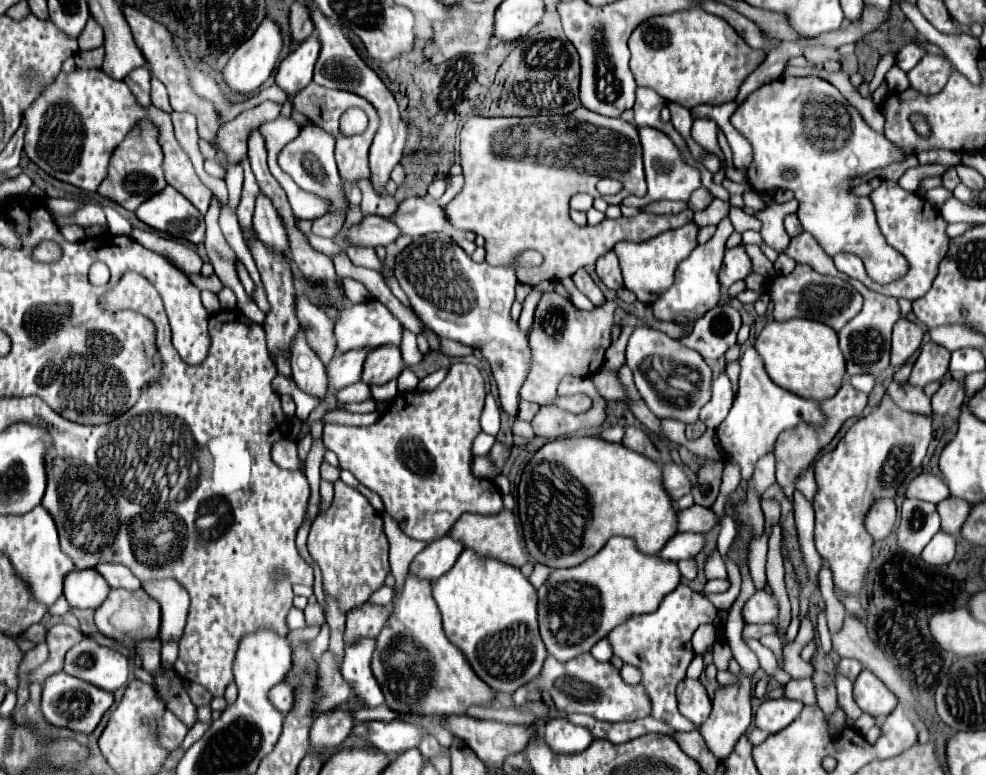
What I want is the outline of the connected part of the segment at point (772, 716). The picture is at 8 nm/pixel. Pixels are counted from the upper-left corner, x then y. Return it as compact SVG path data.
M787 697L767 699L757 709L755 723L757 723L757 727L761 727L769 733L777 733L777 731L785 729L787 725L791 725L801 715L803 707L805 707L803 703L787 699Z

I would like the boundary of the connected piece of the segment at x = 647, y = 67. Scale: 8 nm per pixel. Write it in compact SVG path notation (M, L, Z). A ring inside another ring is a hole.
M685 9L643 21L629 39L629 51L631 51L631 71L635 75L637 85L649 87L657 91L663 99L679 103L687 109L693 109L695 105L701 103L721 105L733 101L739 93L743 79L747 79L747 75L755 71L755 67L765 59L765 53L751 49L725 19L705 13L703 9Z

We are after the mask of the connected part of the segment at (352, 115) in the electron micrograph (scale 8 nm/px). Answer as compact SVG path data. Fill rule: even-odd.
M349 109L341 117L341 131L343 133L363 133L367 127L367 115L359 109Z

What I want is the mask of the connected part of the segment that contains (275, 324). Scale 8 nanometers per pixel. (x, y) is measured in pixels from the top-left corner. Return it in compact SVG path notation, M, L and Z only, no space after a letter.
M257 239L249 245L249 251L251 255L255 257L255 263L257 263L257 269L261 273L261 281L265 285L265 291L267 291L267 297L269 297L269 303L271 303L271 311L267 313L265 317L265 323L263 323L263 329L267 333L267 347L269 351L277 357L277 371L283 373L283 375L291 375L291 367L287 361L281 359L279 351L283 347L291 347L291 341L299 329L299 321L297 321L297 315L295 315L295 287L293 287L293 277L291 277L291 261L287 257L277 257L273 255L271 251L267 251L267 247L263 247L263 243L259 243Z

